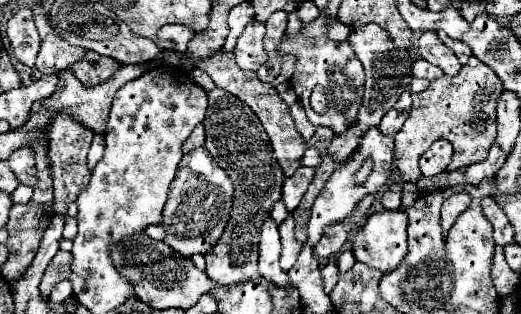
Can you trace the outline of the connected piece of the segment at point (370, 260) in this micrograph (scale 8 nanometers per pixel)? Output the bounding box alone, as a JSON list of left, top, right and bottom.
[351,210,407,272]

